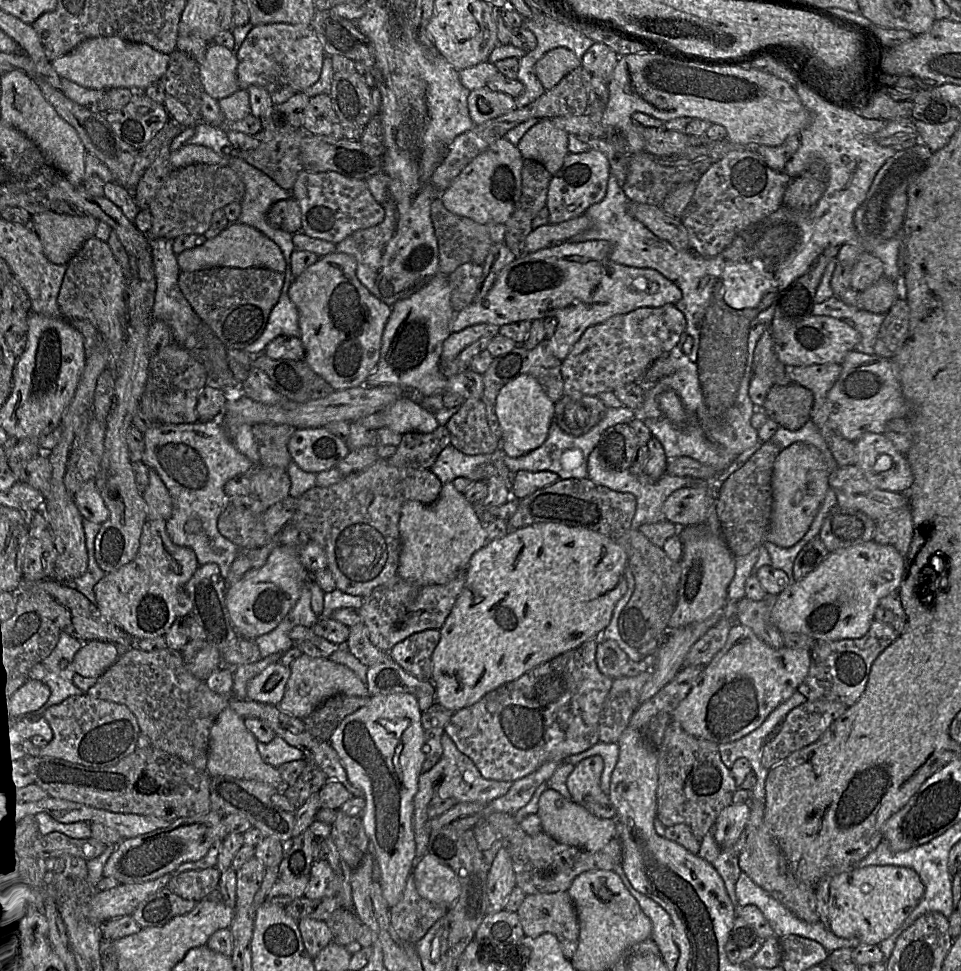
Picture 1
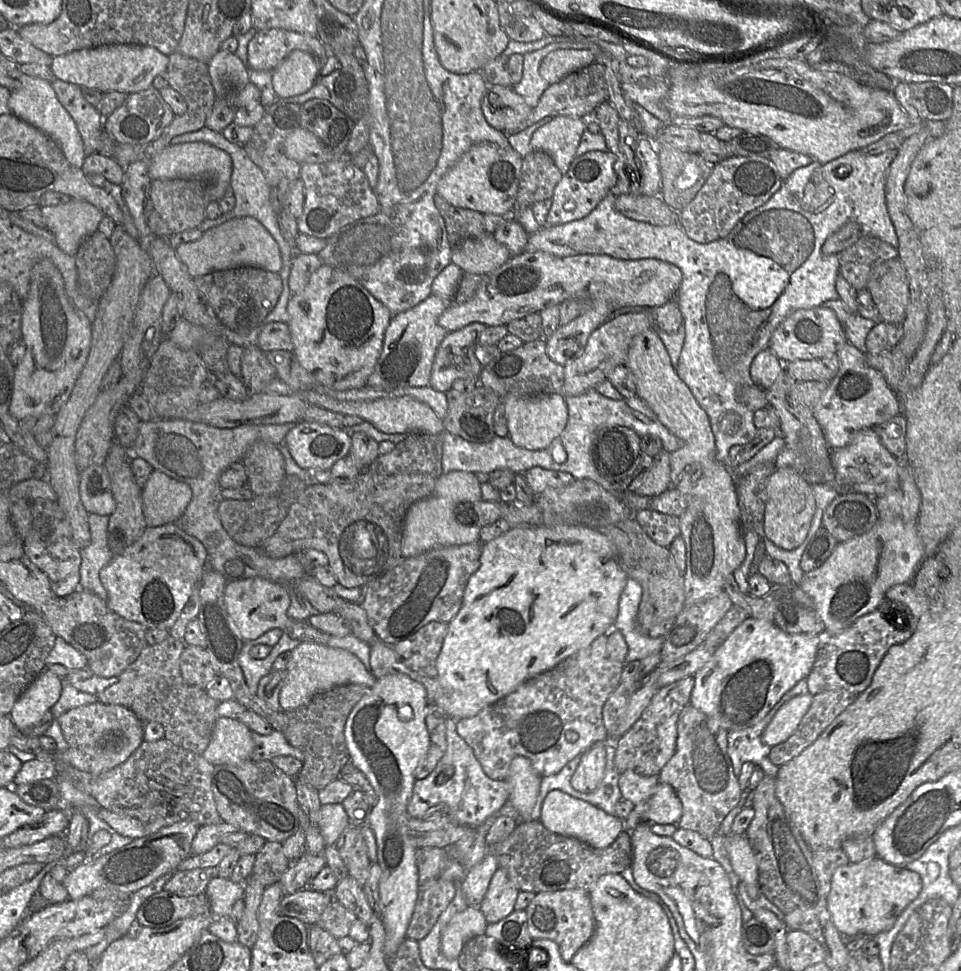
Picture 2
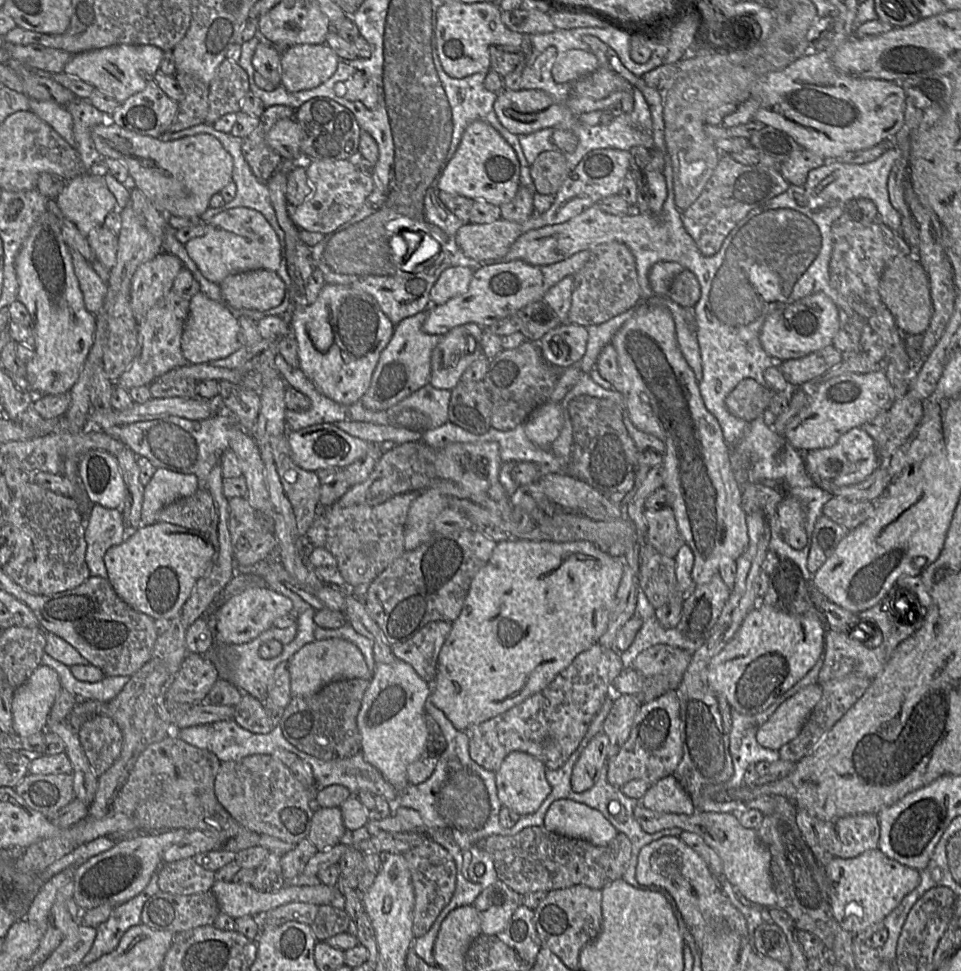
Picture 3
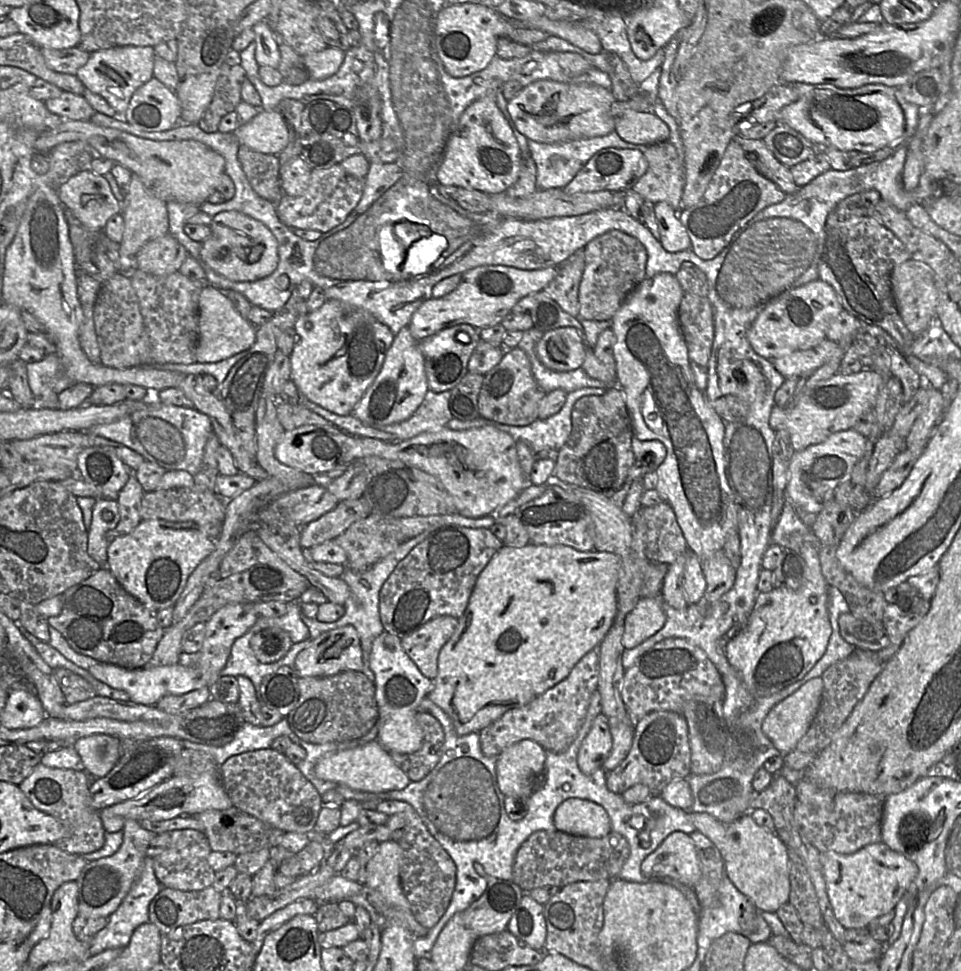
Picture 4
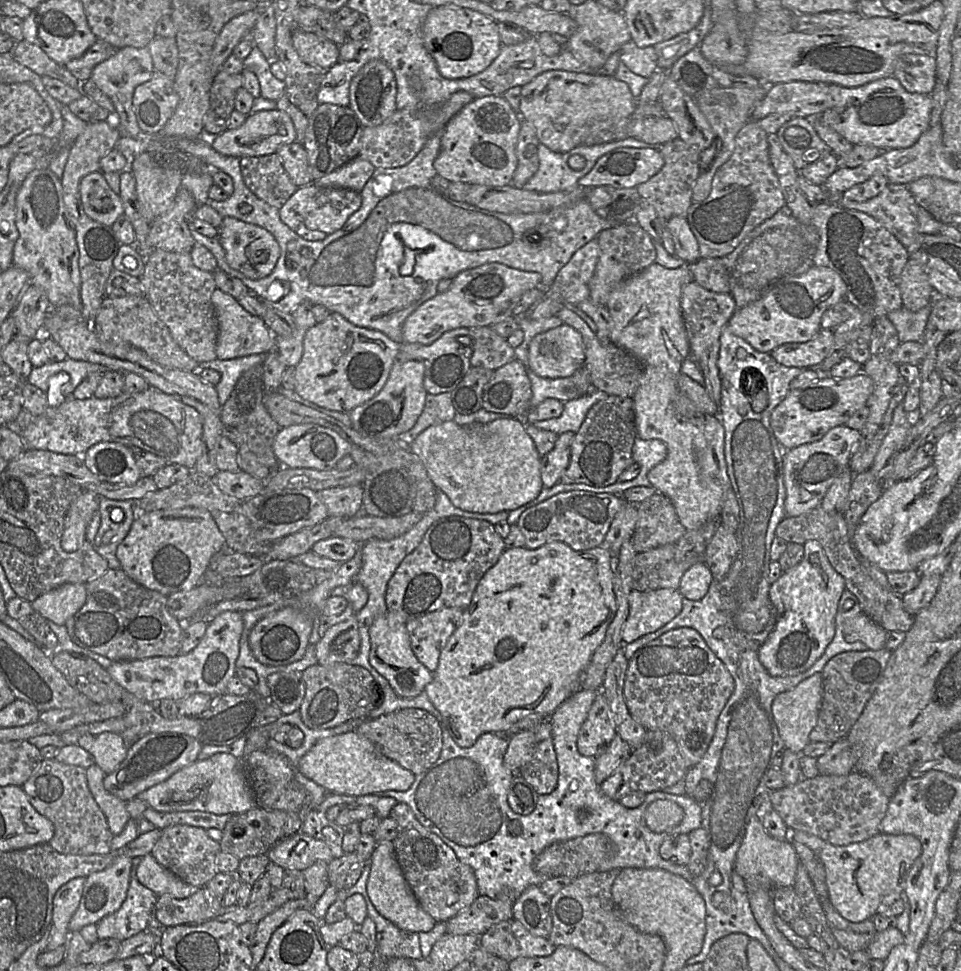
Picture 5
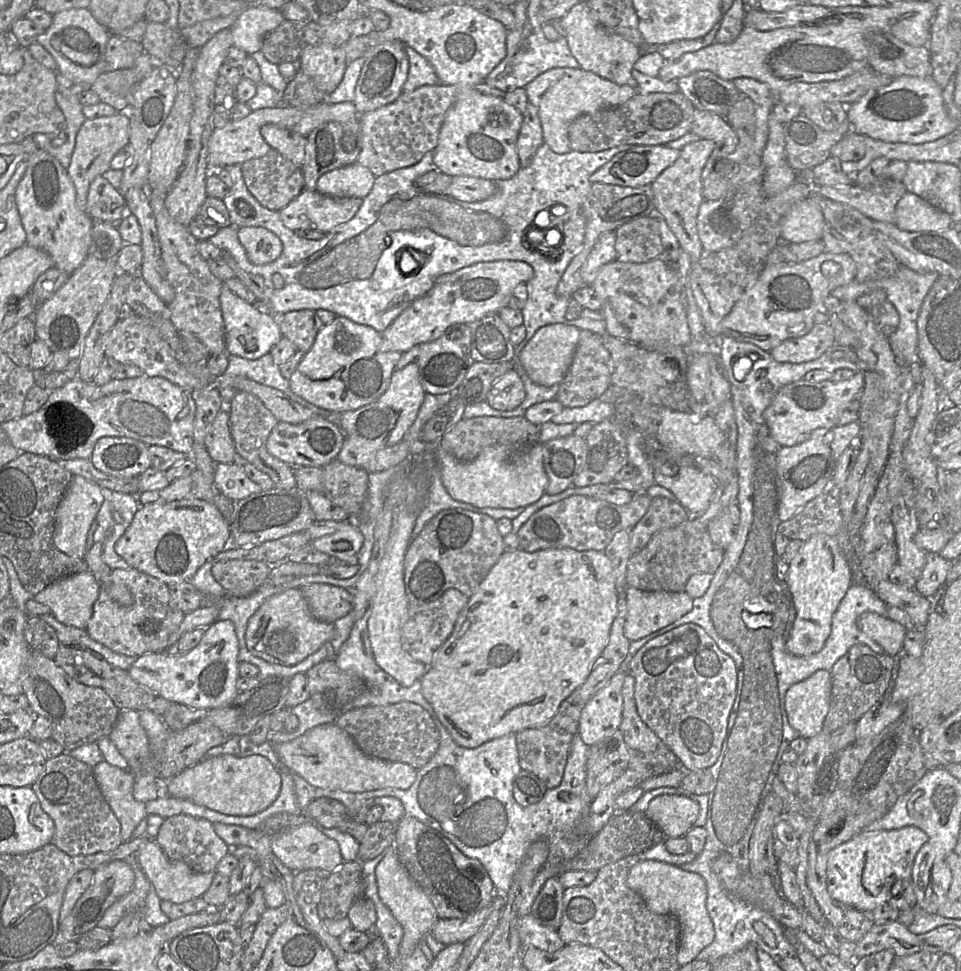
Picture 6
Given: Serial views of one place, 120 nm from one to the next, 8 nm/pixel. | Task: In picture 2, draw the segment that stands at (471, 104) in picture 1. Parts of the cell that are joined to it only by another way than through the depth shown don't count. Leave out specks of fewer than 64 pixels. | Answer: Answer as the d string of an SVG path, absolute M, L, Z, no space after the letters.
M488 85L481 109L489 125L508 135L527 128L526 121L532 112L532 107L513 87L500 85Z

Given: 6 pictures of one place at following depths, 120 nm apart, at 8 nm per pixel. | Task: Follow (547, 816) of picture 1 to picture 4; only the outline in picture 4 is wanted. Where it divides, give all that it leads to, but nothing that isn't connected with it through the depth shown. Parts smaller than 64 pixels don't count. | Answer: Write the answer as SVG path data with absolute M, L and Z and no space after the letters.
M568 798L555 810L553 821L560 832L600 838L611 831L611 821L599 804L582 798Z

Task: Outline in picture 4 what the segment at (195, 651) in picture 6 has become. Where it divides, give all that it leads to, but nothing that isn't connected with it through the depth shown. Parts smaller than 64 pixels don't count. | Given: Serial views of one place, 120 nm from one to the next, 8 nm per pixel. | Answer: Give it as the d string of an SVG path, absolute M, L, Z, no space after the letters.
M253 603L228 604L219 609L206 622L206 636L200 650L200 658L194 665L186 666L178 662L172 665L147 665L142 668L128 669L115 664L98 662L88 671L99 681L127 692L133 702L156 706L157 702L166 695L183 695L214 684L222 674L234 641L242 637L254 625L258 617Z

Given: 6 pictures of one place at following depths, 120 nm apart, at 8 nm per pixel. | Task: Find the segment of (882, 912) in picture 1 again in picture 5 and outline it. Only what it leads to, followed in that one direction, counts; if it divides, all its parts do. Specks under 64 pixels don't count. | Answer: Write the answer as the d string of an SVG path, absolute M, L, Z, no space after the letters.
M792 831L791 840L807 845L815 853L825 871L830 903L853 923L872 919L882 906L891 905L905 895L907 875L922 851L920 840L910 834L878 833L861 842L837 846L818 836Z

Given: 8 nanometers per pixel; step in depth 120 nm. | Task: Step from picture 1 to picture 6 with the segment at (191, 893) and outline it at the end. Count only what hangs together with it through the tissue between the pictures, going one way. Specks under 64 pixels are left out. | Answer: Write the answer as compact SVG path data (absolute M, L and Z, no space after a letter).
M175 815L165 819L155 841L169 859L183 861L199 873L216 871L219 861L230 852L230 847L216 834L213 823L189 815Z

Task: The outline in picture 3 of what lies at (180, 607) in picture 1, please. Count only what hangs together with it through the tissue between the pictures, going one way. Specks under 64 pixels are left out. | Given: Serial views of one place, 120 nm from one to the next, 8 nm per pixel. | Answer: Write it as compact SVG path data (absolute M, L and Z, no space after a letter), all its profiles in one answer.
M156 522L130 531L121 544L107 550L104 563L107 578L123 601L154 619L170 620L180 614L213 553L211 543L199 532L167 522Z

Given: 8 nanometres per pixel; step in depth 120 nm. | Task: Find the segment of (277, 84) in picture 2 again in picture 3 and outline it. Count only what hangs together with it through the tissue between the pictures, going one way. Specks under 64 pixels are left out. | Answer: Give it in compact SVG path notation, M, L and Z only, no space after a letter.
M296 44L281 52L281 84L291 92L313 89L336 71L339 56L327 44Z

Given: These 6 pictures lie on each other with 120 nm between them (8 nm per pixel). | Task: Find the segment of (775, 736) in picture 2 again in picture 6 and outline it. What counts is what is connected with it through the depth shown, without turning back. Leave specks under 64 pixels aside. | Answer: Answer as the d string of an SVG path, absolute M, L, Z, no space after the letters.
M820 669L810 677L793 684L785 695L785 711L792 728L799 736L810 739L822 731L832 697L832 677L830 670Z

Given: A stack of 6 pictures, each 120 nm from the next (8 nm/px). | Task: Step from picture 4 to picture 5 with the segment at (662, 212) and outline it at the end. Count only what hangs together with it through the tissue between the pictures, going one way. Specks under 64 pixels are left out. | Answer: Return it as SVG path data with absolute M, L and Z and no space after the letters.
M674 216L666 221L674 243L674 254L687 264L700 259L699 245L685 217Z

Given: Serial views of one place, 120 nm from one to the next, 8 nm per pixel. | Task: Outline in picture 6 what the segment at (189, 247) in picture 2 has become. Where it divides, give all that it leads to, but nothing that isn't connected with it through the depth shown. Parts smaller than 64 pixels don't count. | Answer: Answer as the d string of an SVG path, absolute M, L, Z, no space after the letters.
M264 227L237 228L237 236L248 259L255 265L273 262L282 253L283 245L279 237Z

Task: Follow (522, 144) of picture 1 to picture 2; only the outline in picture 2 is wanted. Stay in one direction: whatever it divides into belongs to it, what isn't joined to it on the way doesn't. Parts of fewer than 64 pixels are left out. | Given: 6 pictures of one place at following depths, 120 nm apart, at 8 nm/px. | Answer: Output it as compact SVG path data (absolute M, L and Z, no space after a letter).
M555 116L533 133L530 144L533 151L548 153L564 174L576 157L576 150L586 130L587 119Z

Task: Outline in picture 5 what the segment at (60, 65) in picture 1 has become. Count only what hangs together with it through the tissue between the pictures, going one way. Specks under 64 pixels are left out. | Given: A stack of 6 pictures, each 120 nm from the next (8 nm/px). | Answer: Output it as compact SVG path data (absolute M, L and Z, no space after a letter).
M123 47L108 58L95 66L91 74L91 80L112 100L116 112L112 119L115 127L121 132L121 137L136 138L141 129L133 108L133 95L135 88L151 79L154 73L153 61L148 47L135 48Z

